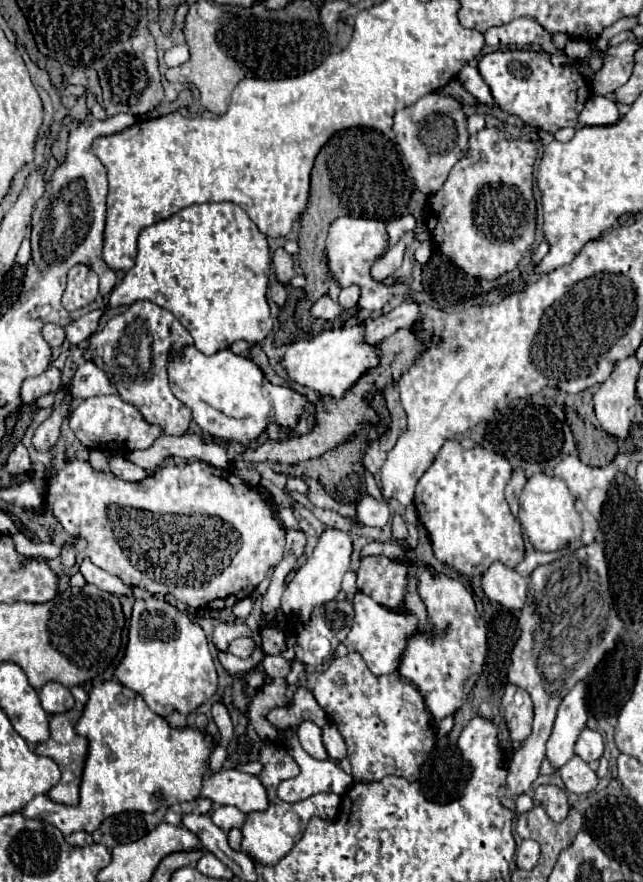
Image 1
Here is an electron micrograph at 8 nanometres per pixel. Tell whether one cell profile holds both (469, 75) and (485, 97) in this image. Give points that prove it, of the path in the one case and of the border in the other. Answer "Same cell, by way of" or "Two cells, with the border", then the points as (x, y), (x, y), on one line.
Same cell, by way of (479, 93)

